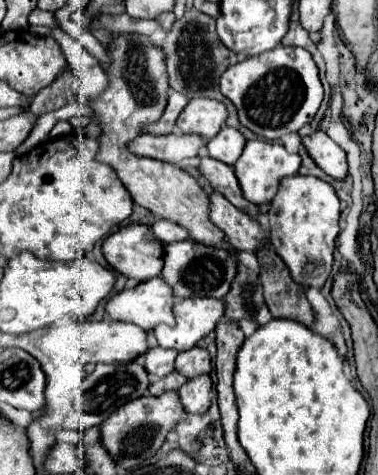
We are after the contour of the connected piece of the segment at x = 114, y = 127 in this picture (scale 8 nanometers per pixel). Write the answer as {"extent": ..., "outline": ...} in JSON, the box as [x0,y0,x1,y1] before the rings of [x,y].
{"extent":[79,33,231,251],"outline":[[[131,33],[131,35],[115,37],[107,55],[111,59],[109,67],[105,69],[105,75],[109,79],[107,89],[95,99],[87,99],[83,95],[79,97],[83,105],[93,109],[95,121],[101,127],[97,159],[111,165],[117,171],[117,177],[121,179],[121,183],[131,193],[137,205],[149,209],[157,217],[163,217],[163,219],[169,219],[173,223],[187,227],[189,237],[195,239],[197,243],[225,247],[231,251],[231,245],[225,243],[223,231],[209,221],[207,193],[197,185],[197,181],[187,171],[183,171],[181,167],[173,163],[163,163],[163,161],[147,159],[147,157],[135,157],[127,149],[129,141],[141,135],[145,125],[159,121],[165,111],[167,93],[169,93],[165,51],[159,49],[149,37]]]}

